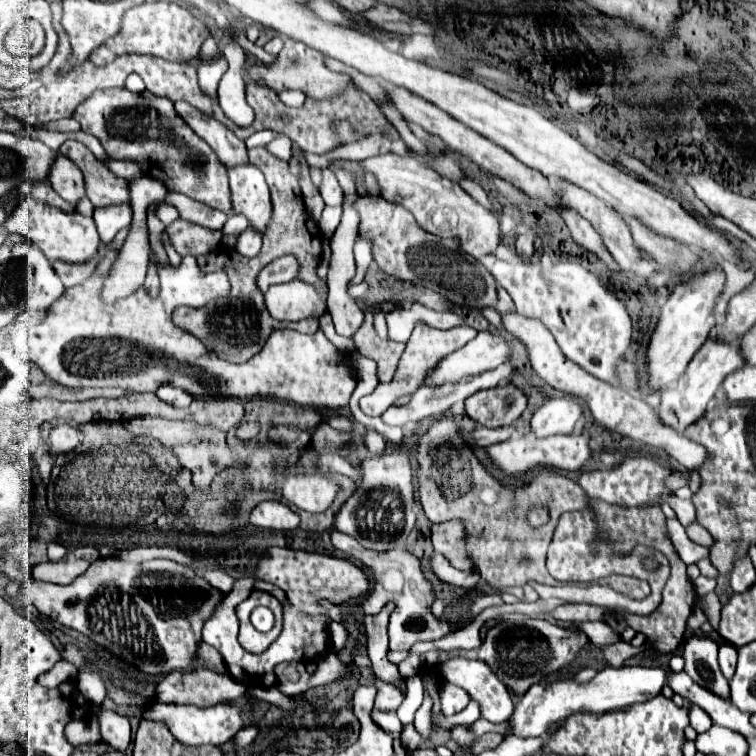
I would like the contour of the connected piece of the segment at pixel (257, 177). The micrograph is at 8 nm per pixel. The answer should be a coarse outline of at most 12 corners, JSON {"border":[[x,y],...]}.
{"border":[[247,161],[227,175],[235,213],[265,231],[271,199],[261,169]]}

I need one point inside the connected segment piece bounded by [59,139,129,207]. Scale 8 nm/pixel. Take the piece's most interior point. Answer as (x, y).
(103, 187)

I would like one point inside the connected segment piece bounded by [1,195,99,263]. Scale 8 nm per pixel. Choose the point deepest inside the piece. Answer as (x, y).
(69, 236)

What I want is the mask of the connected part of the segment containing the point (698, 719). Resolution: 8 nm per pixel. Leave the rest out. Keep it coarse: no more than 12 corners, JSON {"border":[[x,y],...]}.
{"border":[[689,703],[691,727],[697,733],[709,731],[713,721],[701,707]]}

